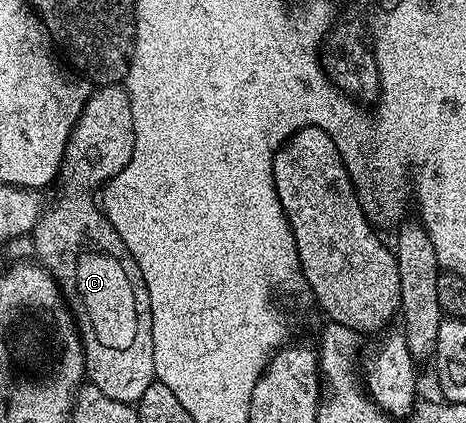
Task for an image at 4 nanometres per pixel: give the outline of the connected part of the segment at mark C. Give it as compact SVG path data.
M121 84L95 88L66 144L66 154L60 170L62 190L51 203L50 209L41 210L38 224L33 231L37 260L53 275L62 289L62 296L72 306L78 332L82 334L82 345L86 349L89 384L108 395L108 399L116 399L125 405L138 402L156 379L152 311L144 275L128 247L124 247L124 239L116 235L112 223L102 212L101 204L96 200L96 191L101 190L106 182L111 181L128 164L133 150L134 116L125 88Z

